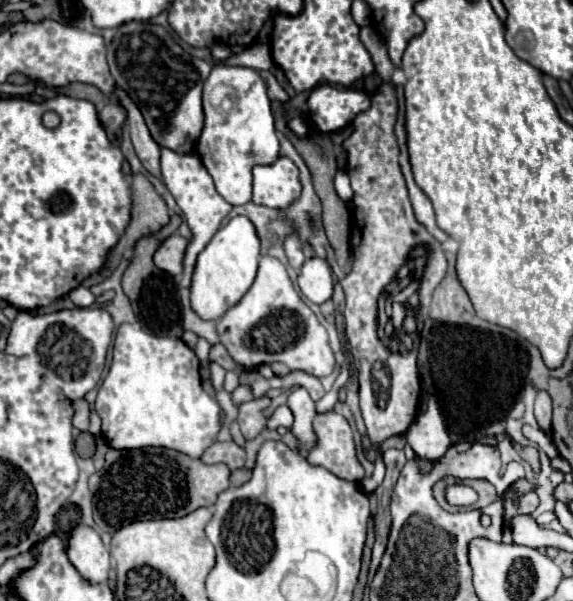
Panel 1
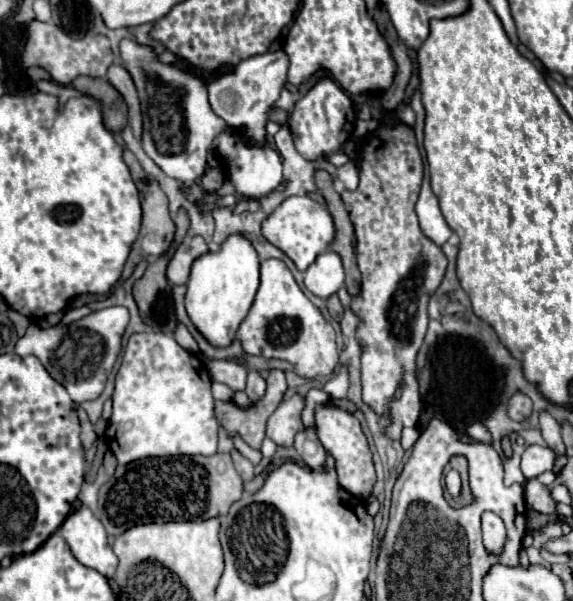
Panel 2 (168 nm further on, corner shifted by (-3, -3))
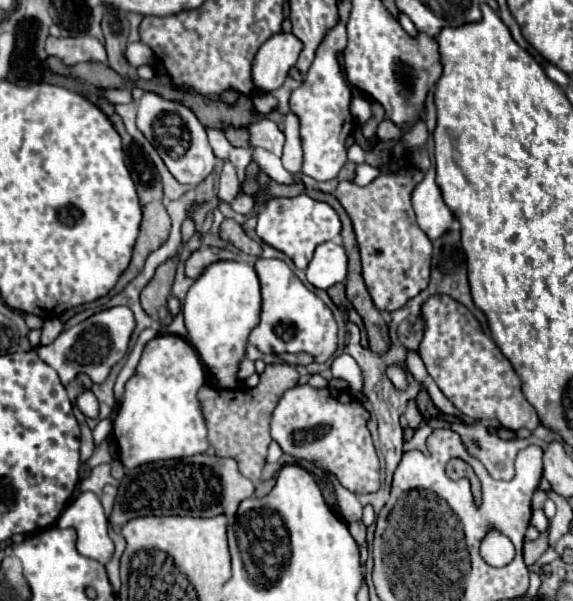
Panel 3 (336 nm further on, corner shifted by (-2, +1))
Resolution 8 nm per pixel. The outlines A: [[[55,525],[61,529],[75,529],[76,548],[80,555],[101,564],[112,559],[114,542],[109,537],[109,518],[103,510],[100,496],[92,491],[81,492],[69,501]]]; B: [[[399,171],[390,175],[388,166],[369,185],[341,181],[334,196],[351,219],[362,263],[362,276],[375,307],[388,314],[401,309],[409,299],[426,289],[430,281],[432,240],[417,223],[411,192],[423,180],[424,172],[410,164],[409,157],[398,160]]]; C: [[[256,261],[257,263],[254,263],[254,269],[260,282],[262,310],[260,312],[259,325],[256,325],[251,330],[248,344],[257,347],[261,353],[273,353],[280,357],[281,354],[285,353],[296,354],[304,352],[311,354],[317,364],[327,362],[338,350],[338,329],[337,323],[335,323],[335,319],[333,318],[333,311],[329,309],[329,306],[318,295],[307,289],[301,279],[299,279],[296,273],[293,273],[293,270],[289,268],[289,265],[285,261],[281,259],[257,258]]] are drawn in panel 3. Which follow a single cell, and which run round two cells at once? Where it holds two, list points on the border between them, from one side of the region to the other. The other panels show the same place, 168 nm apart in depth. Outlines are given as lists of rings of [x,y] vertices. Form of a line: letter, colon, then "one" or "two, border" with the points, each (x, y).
A: one
B: one
C: one

